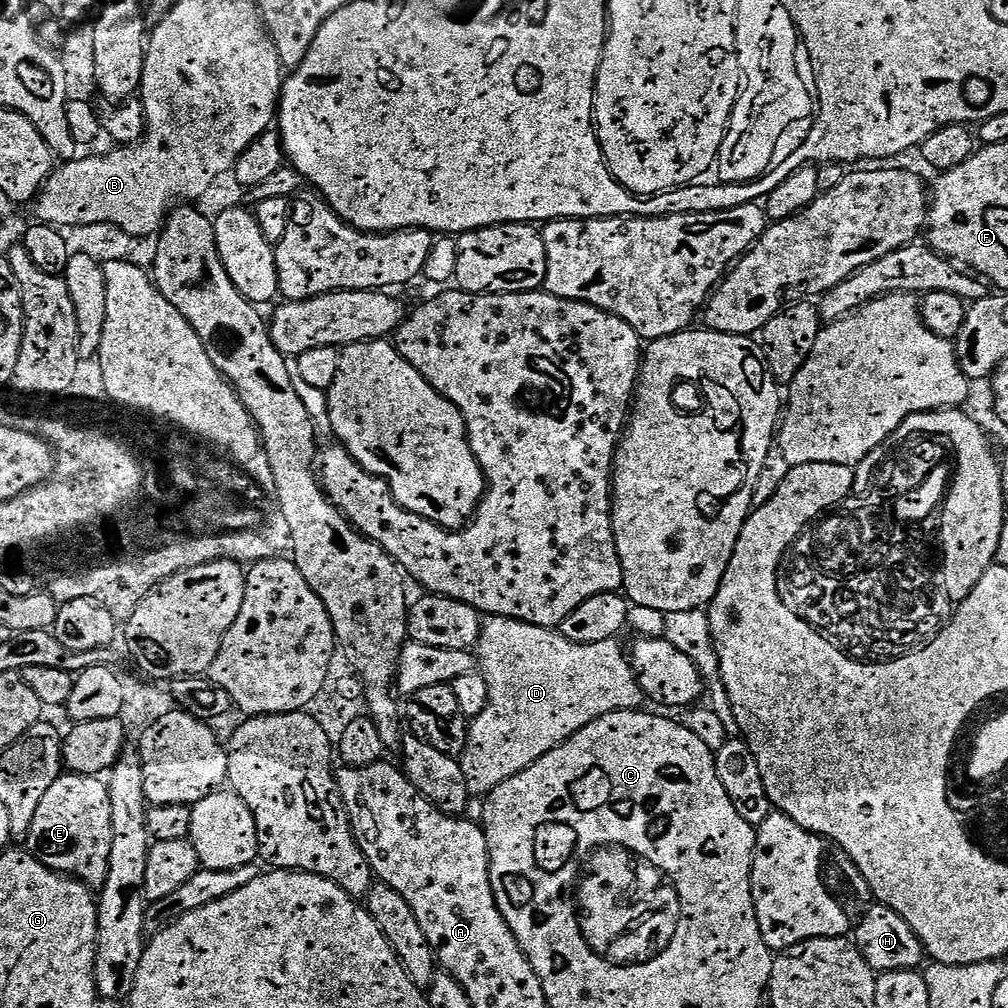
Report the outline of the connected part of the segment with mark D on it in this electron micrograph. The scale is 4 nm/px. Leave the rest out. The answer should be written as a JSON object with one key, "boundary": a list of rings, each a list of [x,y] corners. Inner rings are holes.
{"boundary":[[[488,616],[483,621],[480,630],[480,642],[478,645],[478,668],[482,673],[483,679],[488,681],[488,703],[481,707],[480,713],[474,717],[468,728],[468,740],[464,744],[464,751],[459,757],[462,766],[462,774],[466,778],[471,795],[480,798],[487,797],[493,788],[498,787],[502,782],[514,778],[522,770],[526,770],[538,758],[542,758],[550,750],[557,748],[559,744],[564,744],[575,732],[582,730],[590,722],[602,718],[611,712],[626,712],[636,710],[645,703],[646,697],[644,691],[640,688],[640,681],[630,663],[629,657],[620,649],[619,639],[613,638],[606,642],[594,642],[593,644],[575,644],[566,637],[561,636],[559,631],[543,628],[537,624],[528,624],[525,620],[512,620],[508,616]]]}

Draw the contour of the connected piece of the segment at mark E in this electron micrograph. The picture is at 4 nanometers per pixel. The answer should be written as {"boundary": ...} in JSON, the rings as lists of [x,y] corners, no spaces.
{"boundary":[[[60,774],[42,794],[42,802],[34,805],[36,813],[32,816],[32,825],[28,828],[27,851],[54,872],[71,874],[76,878],[88,878],[92,868],[107,865],[109,840],[112,832],[108,826],[96,828],[106,820],[105,809],[99,808],[94,801],[102,796],[101,781],[94,776]]]}

